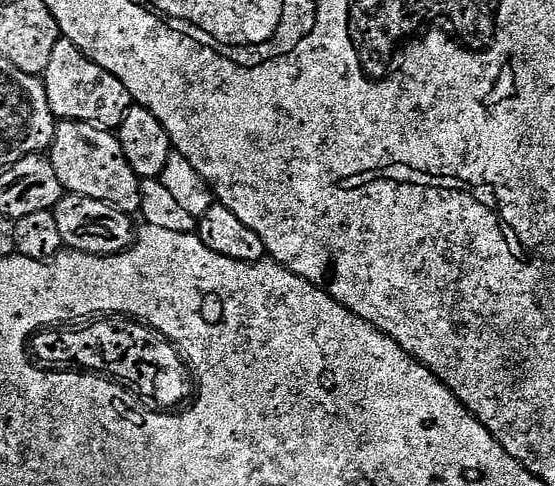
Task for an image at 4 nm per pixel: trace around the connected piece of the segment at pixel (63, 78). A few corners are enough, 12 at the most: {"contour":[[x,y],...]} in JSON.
{"contour":[[61,38],[43,73],[56,119],[119,127],[123,84]]}

